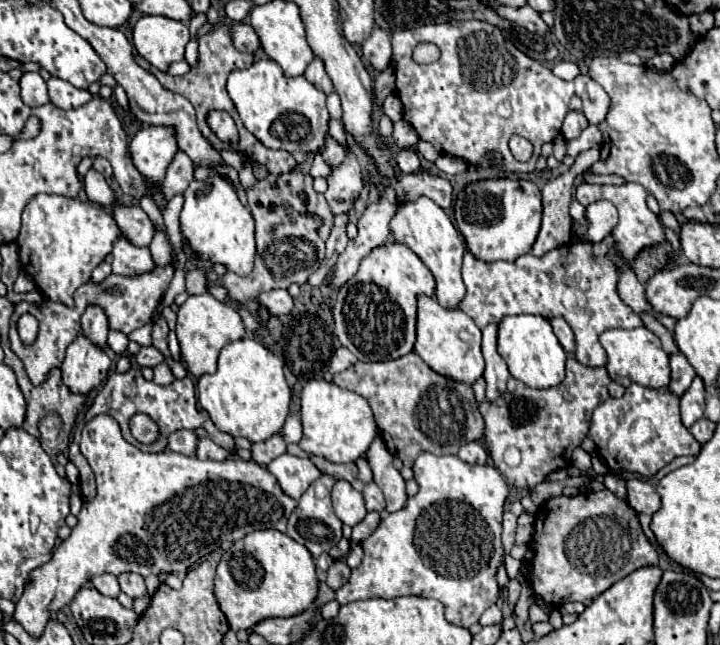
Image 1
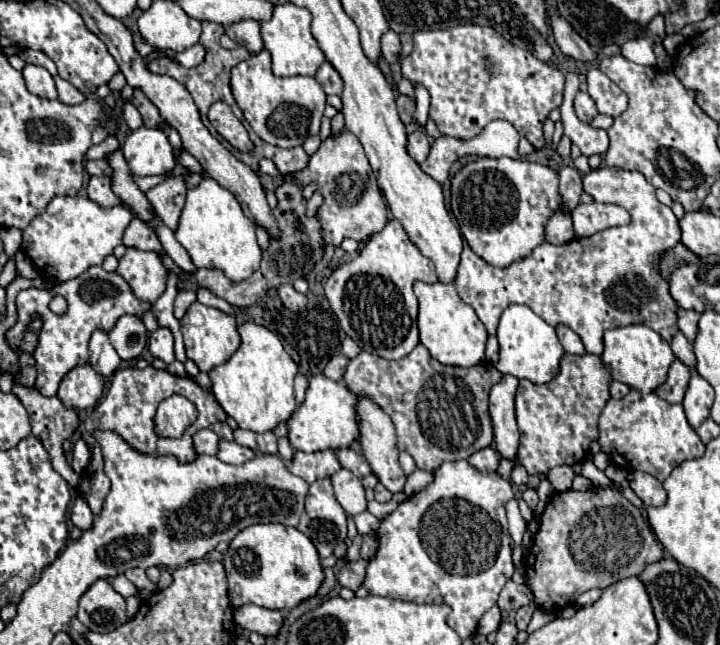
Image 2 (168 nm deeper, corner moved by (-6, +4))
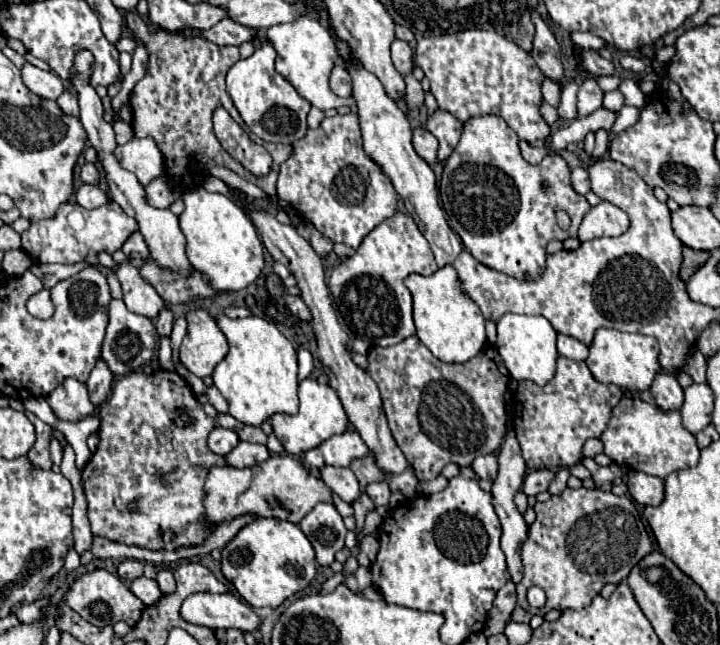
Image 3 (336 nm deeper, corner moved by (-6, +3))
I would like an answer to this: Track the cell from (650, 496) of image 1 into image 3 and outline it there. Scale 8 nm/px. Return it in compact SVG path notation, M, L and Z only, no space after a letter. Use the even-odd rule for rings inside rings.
M633 470L627 480L627 488L631 498L641 504L641 506L659 506L665 498L665 488L663 480L639 470Z

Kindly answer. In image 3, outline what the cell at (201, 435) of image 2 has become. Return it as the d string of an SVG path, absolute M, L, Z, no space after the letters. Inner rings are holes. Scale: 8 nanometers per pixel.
M217 426L209 434L209 448L219 456L227 456L227 452L231 452L231 448L235 448L237 444L239 444L239 436L233 430Z

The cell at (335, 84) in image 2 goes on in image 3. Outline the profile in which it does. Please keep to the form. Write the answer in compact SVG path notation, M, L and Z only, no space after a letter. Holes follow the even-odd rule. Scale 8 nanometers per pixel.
M341 60L331 70L331 90L341 98L351 96L351 76L349 76L349 72Z

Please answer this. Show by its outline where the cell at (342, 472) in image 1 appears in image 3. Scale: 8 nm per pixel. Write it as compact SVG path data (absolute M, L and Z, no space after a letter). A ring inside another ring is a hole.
M371 456L361 458L361 460L355 460L349 468L355 472L355 476L357 476L357 480L361 482L363 488L367 484L371 484L371 482L381 482L385 478L383 476L383 470L375 464L375 460Z

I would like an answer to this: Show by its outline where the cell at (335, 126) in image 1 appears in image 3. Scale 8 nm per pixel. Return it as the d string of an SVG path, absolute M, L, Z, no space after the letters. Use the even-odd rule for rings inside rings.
M301 16L295 22L289 24L277 24L267 30L267 38L277 50L277 72L291 82L291 86L311 104L319 110L326 111L329 108L339 108L345 104L343 98L337 98L329 90L329 72L337 60L337 46L333 36L325 26L321 26L311 16Z

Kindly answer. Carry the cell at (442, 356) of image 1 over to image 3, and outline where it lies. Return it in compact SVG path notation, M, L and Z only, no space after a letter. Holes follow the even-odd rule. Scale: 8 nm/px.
M451 264L439 268L431 276L409 274L405 286L413 296L413 320L419 340L443 362L467 362L485 346L485 318L479 306L463 292L461 280Z

